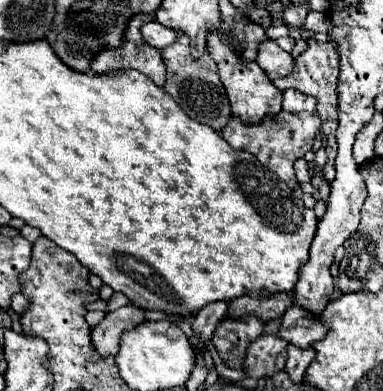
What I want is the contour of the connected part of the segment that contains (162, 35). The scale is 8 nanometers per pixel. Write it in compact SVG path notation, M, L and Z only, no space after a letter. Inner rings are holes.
M148 21L142 25L142 37L148 45L152 45L156 49L164 49L164 47L172 45L178 35L174 35L174 31L158 25L156 21Z

